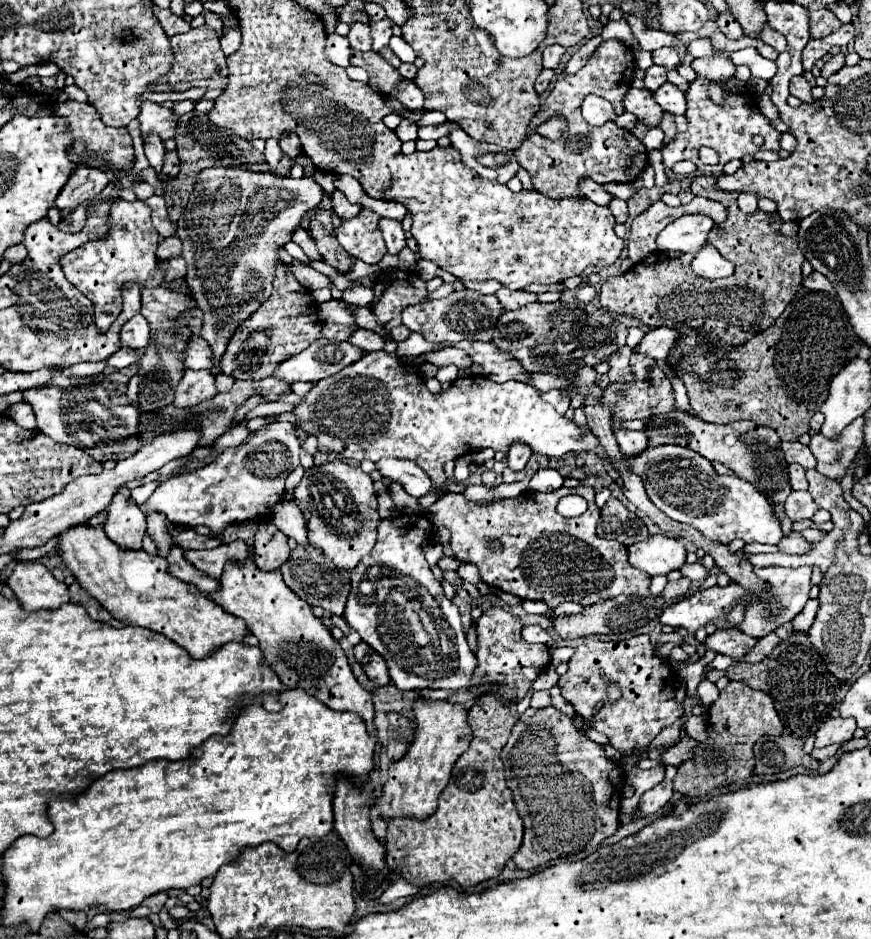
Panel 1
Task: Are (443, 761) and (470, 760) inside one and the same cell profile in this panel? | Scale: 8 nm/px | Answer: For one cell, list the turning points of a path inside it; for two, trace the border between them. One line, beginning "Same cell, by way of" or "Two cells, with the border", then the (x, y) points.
Two cells, with the border (390, 820), (400, 817), (422, 821), (436, 813), (440, 794), (448, 785), (458, 758), (468, 750), (472, 741), (472, 729), (467, 721), (469, 711)

